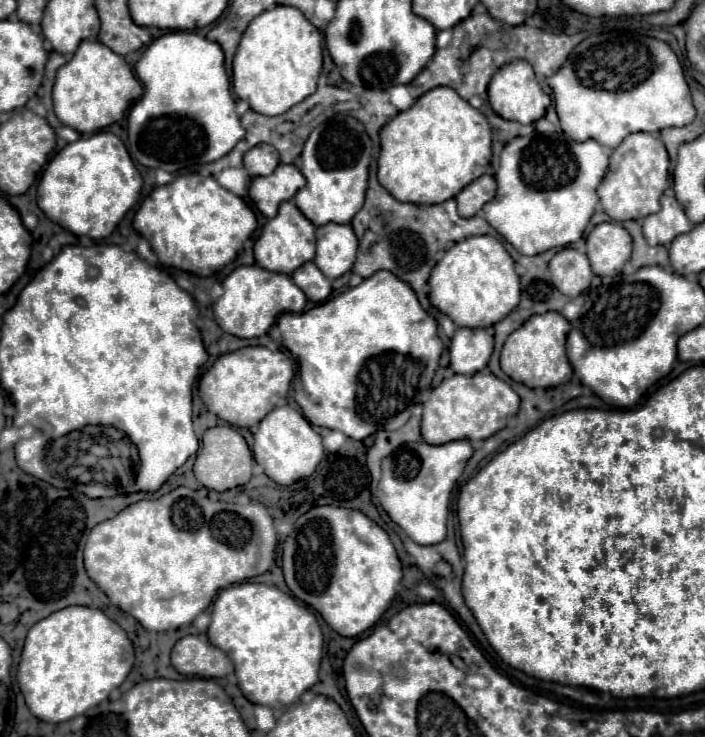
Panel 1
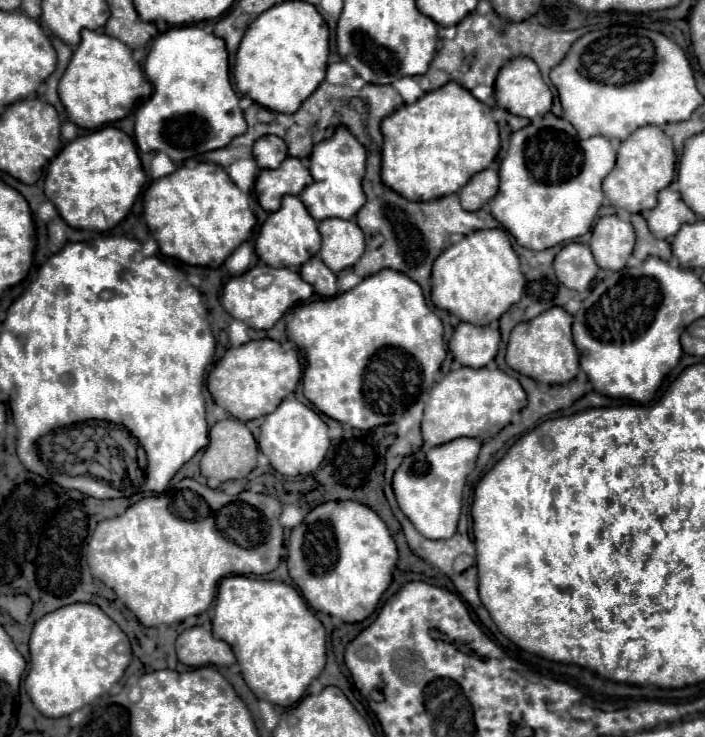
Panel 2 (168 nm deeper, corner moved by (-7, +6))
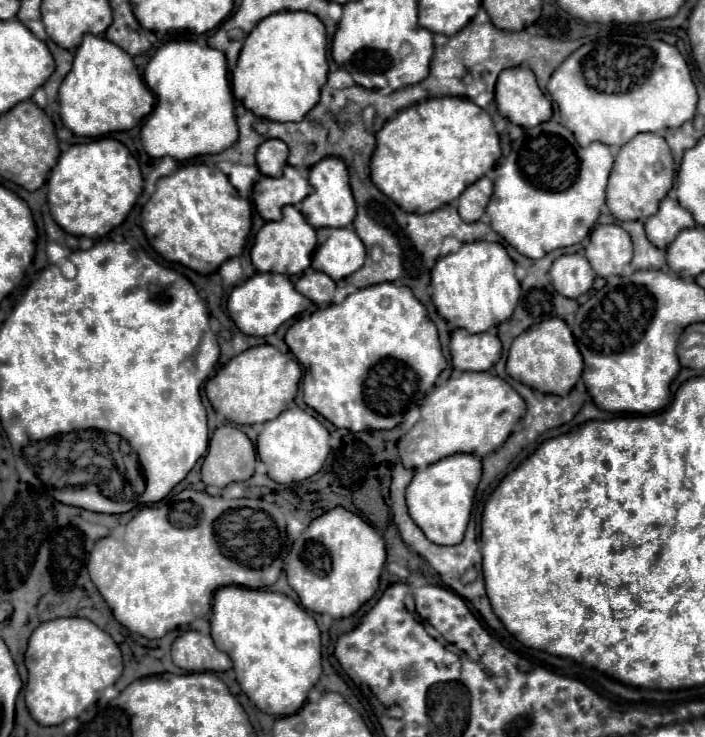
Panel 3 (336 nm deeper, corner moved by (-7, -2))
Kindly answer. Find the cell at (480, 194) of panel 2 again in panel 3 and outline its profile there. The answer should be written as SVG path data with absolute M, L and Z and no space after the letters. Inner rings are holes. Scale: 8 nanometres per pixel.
M483 176L475 184L471 184L459 198L457 198L457 210L463 222L477 222L487 208L489 196L493 194L493 182Z

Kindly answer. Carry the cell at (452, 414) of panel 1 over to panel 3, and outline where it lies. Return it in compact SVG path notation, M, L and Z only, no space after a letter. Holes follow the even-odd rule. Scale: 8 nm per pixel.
M461 372L457 376L451 376L443 386L437 386L425 398L425 402L421 404L419 422L397 444L399 462L405 468L421 470L421 468L427 468L429 464L435 464L441 458L447 458L453 454L473 454L473 456L485 458L503 446L503 442L509 438L513 426L517 424L517 420L523 414L525 414L523 398L503 378L493 376L491 372Z

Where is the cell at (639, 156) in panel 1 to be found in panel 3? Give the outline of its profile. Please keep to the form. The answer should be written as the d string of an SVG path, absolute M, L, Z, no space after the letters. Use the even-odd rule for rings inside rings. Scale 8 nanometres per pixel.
M637 134L625 146L621 146L607 186L607 206L611 214L625 220L643 220L657 212L657 204L667 196L675 178L675 162L663 136L659 134Z

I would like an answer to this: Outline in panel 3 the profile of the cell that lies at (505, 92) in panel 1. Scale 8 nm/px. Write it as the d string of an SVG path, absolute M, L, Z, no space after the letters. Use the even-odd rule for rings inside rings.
M527 66L507 68L499 74L495 102L499 114L521 128L539 126L551 118L551 102L545 98L535 82L535 74Z

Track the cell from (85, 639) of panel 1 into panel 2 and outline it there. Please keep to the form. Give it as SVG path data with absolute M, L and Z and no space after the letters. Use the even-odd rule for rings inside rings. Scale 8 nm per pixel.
M69 604L45 614L33 626L25 690L35 708L47 718L69 716L109 692L133 660L131 644L115 620L97 604Z

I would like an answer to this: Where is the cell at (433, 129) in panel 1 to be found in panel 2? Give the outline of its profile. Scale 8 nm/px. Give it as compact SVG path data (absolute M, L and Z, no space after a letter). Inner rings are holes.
M449 82L439 90L427 92L413 104L403 104L399 110L389 114L381 122L381 132L385 138L383 144L383 184L405 196L407 200L435 200L447 194L459 192L469 178L485 168L489 168L499 152L499 128L491 116L491 108L479 102L469 90L459 86L457 82Z

